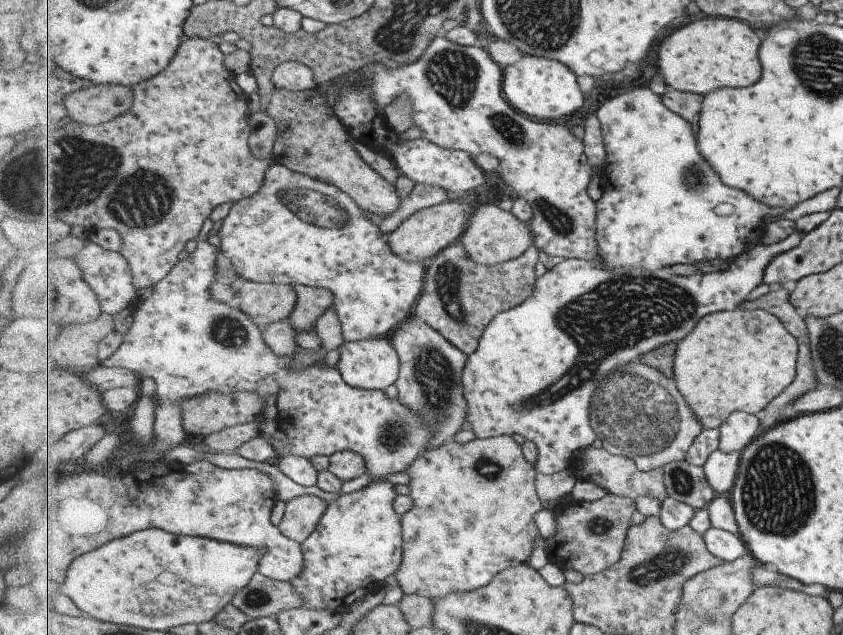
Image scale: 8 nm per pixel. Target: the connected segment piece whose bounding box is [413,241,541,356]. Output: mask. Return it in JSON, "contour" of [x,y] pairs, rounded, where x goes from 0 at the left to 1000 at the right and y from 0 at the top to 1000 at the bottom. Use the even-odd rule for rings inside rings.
{"contour":[[[543,380],[528,391],[518,405],[514,406],[511,419],[507,424],[507,443],[503,457],[491,482],[491,499],[516,517],[521,526],[526,526],[539,545],[542,545],[550,557],[559,561],[569,548],[571,529],[579,518],[579,512],[588,501],[590,494],[617,482],[635,458],[637,435],[635,419],[639,416],[641,394],[633,386],[612,409],[599,413],[594,417],[578,419],[563,413],[550,384]]]}

